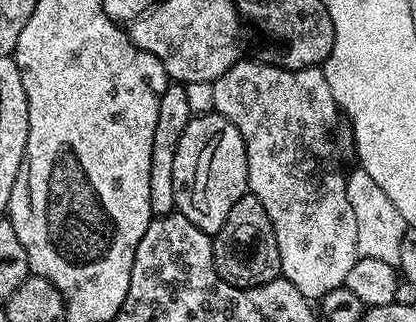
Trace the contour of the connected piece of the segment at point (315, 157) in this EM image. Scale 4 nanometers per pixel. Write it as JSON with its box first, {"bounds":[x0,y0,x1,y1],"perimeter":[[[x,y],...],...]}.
{"bounds":[213,58,359,301],"perimeter":[[[243,58],[236,62],[223,76],[220,76],[213,82],[215,103],[214,111],[223,115],[236,129],[240,129],[240,137],[244,137],[246,146],[246,156],[248,157],[248,191],[264,205],[268,213],[268,221],[272,221],[272,229],[276,229],[276,245],[280,249],[280,265],[282,266],[281,278],[288,280],[304,297],[311,301],[321,301],[324,293],[330,293],[332,289],[345,284],[348,273],[352,270],[352,265],[356,265],[359,259],[357,253],[357,233],[356,218],[352,213],[351,202],[348,201],[347,190],[345,188],[347,172],[342,171],[342,163],[338,160],[338,143],[334,140],[334,130],[338,127],[340,120],[340,108],[338,102],[332,97],[332,89],[328,89],[328,81],[324,77],[321,66],[309,67],[308,69],[284,69],[283,67],[274,67],[271,63],[259,61],[253,63],[252,60]]]}

